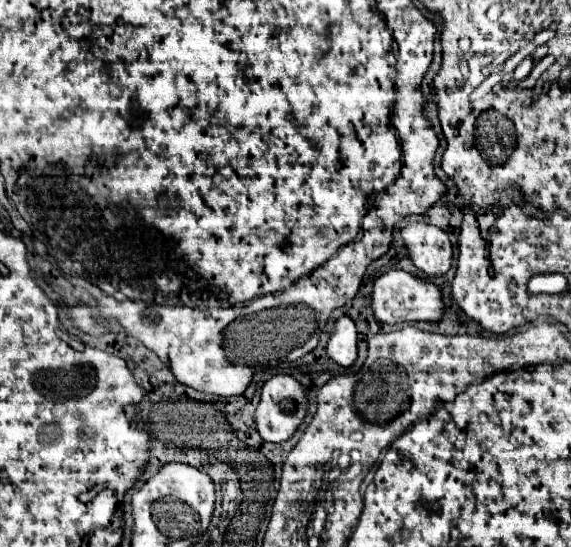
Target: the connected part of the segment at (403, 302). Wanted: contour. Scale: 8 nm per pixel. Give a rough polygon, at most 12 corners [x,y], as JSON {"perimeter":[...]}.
{"perimeter":[[406,271],[372,285],[374,317],[386,325],[438,321],[440,289]]}

